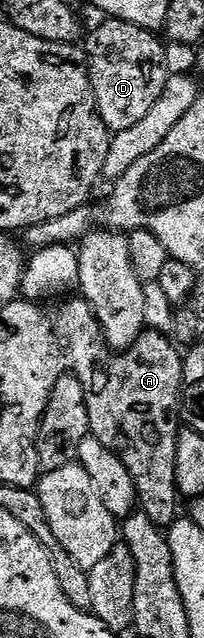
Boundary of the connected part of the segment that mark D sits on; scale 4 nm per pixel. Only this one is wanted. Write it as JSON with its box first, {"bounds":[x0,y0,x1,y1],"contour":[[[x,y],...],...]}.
{"bounds":[87,18,171,134],"contour":[[[109,18],[102,26],[94,28],[87,45],[89,79],[99,116],[113,134],[139,124],[139,120],[151,112],[155,100],[163,96],[171,69],[165,63],[165,50],[160,41],[154,31],[118,18]]]}

